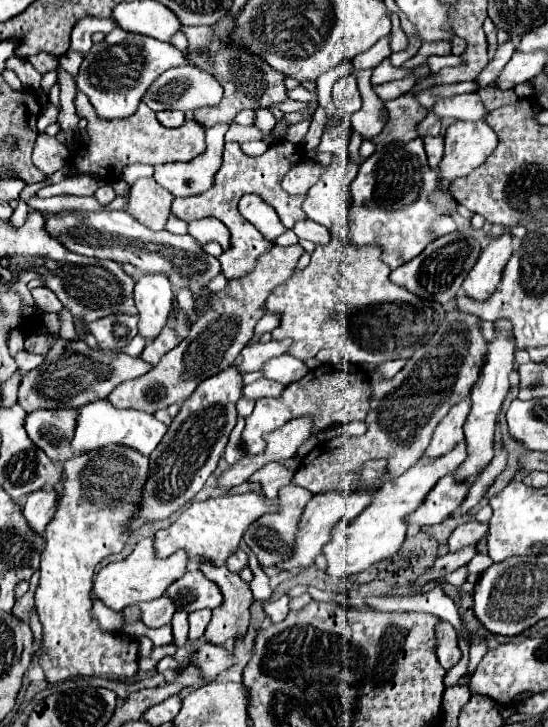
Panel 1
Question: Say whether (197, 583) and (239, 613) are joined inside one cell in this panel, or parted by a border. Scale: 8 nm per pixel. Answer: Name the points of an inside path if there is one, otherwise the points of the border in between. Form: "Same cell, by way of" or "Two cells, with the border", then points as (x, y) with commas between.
Two cells, with the border (200, 569), (211, 582), (214, 582), (221, 589), (221, 594), (223, 595), (222, 604), (212, 611)

